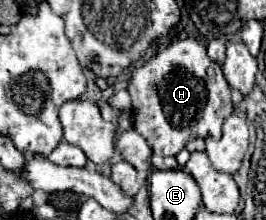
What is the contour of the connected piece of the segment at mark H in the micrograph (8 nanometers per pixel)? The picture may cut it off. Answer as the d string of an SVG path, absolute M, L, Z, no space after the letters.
M196 39L174 41L138 67L132 73L128 93L134 109L134 129L160 157L176 157L196 137L220 139L224 119L234 111L230 85L220 65L208 59L206 47Z

